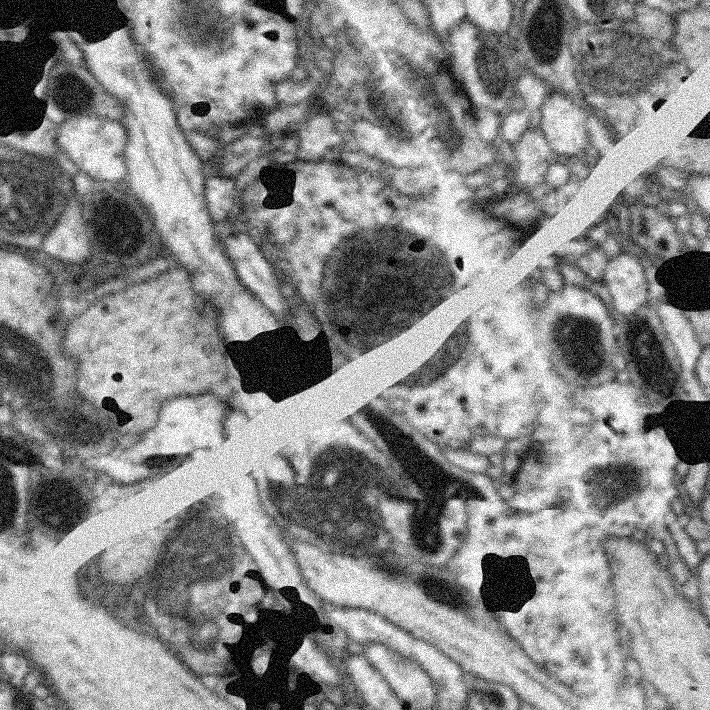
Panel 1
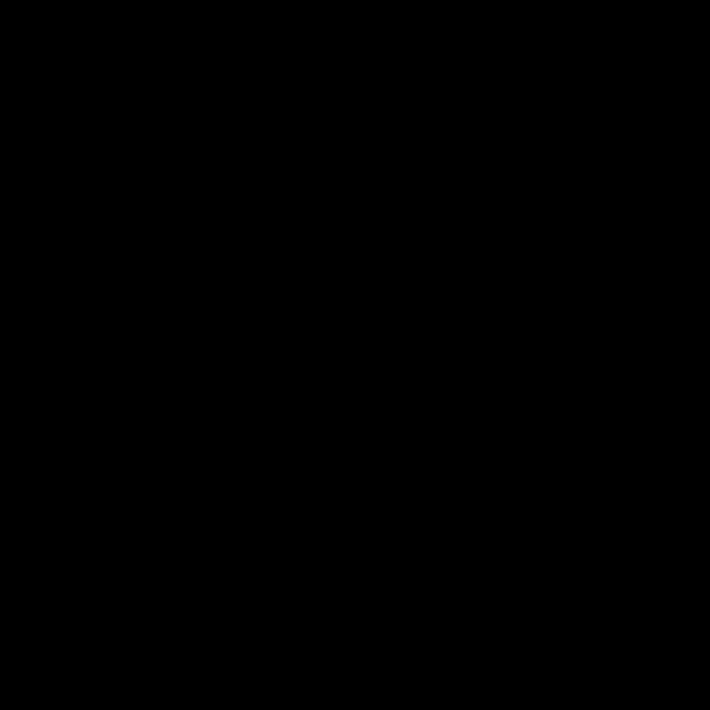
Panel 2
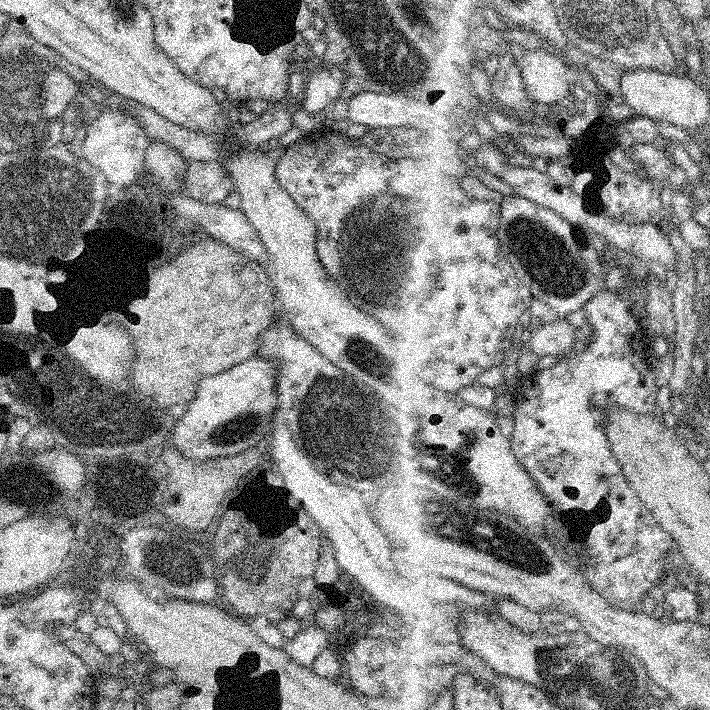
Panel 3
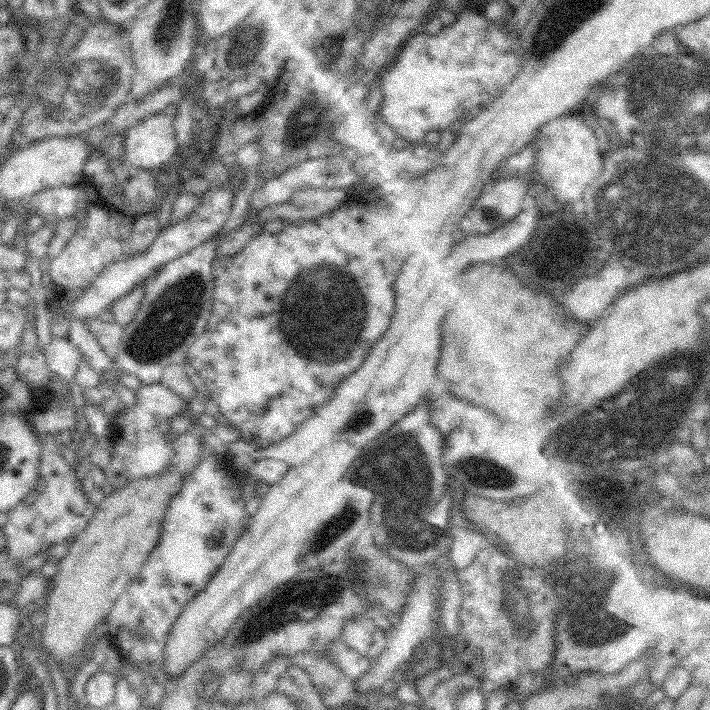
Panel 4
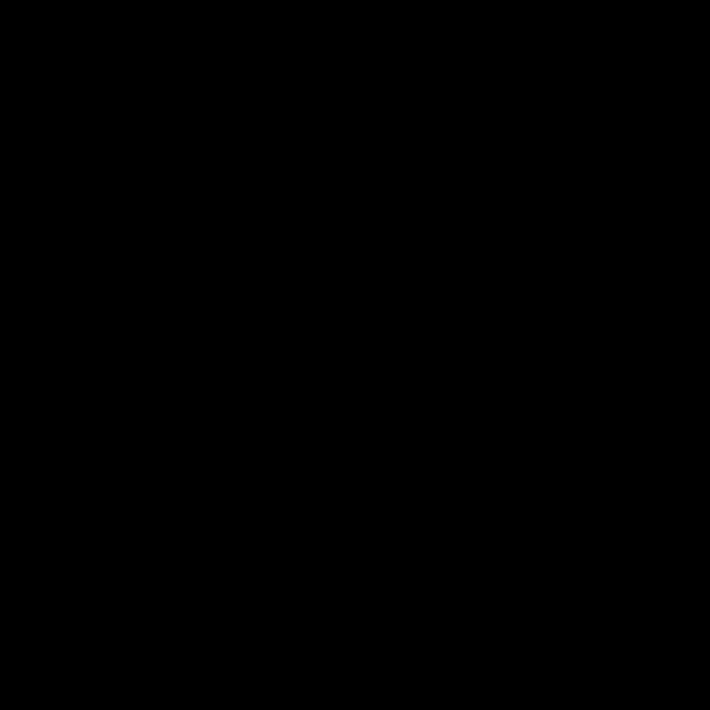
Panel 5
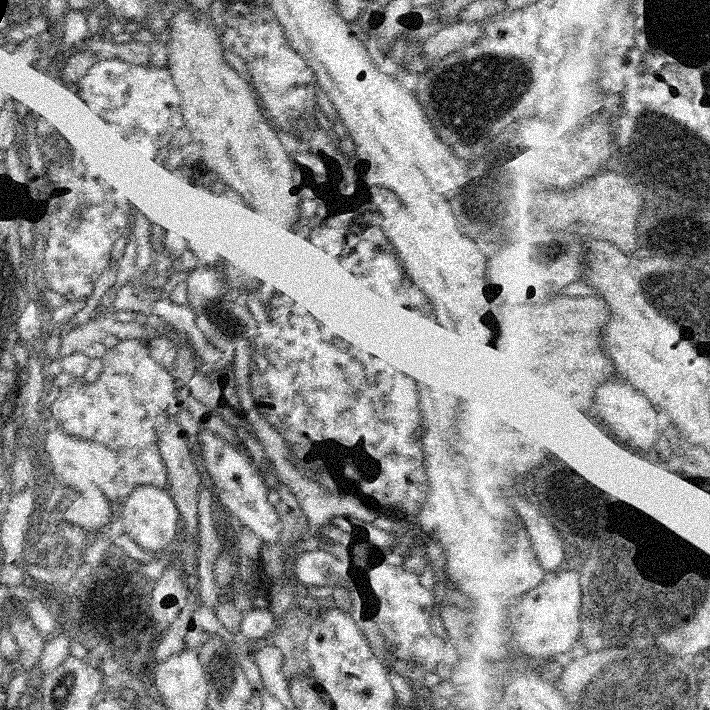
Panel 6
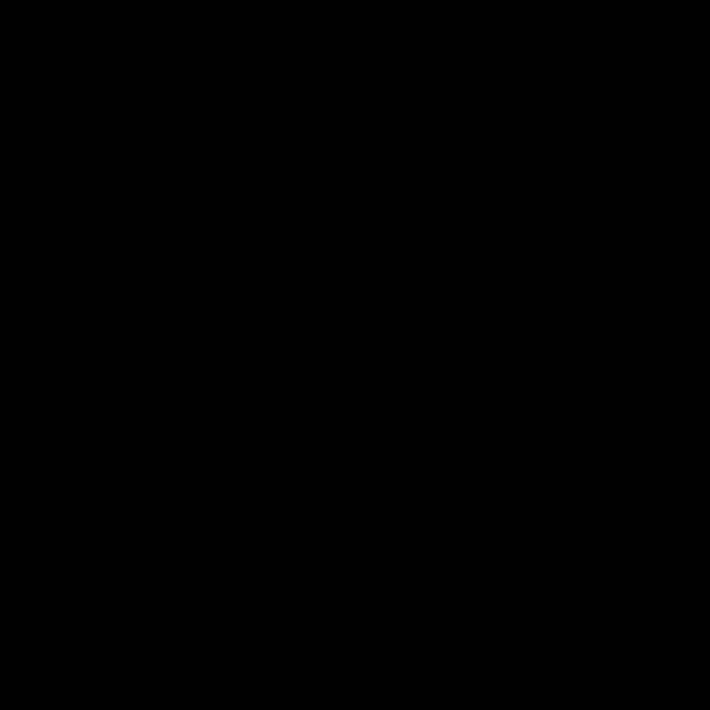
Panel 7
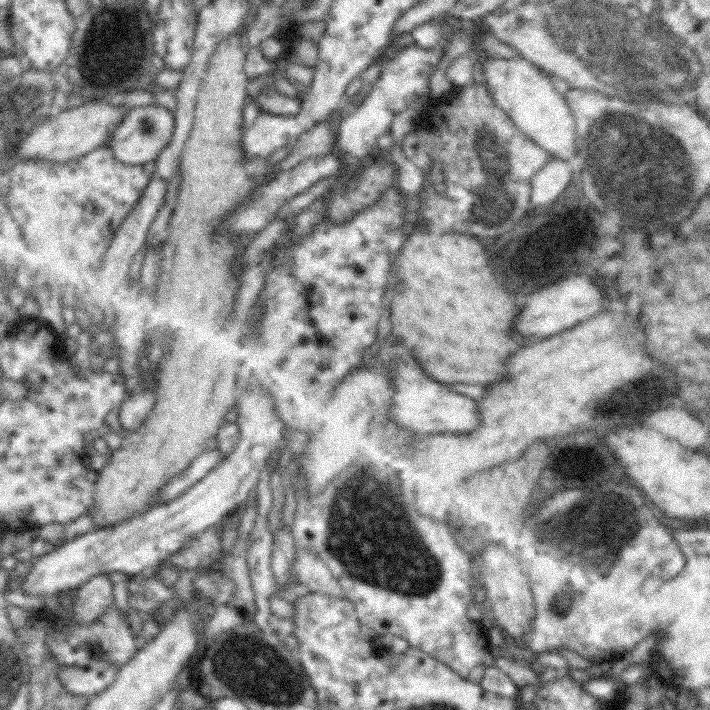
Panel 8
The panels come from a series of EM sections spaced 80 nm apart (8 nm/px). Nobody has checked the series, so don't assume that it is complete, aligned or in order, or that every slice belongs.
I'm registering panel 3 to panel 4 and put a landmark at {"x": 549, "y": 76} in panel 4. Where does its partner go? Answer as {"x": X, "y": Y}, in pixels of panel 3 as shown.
{"x": 131, "y": 57}

